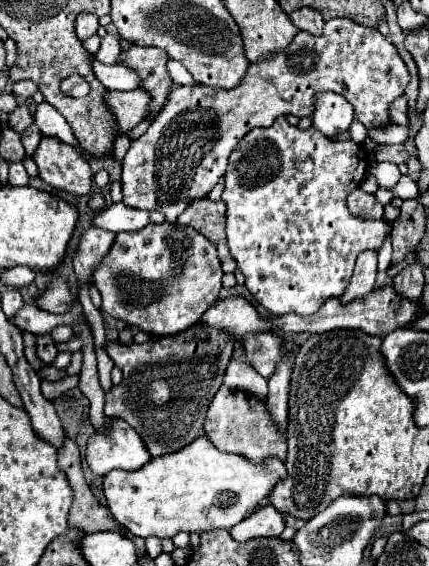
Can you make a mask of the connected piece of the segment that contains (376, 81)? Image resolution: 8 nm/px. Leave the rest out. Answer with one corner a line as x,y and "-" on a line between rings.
335,18
325,22
323,36
319,38
307,32
297,32
285,50
253,62
235,88
223,90
213,86
177,86
171,92
165,110
155,118
149,130
131,142
131,148
123,160
123,204
143,210
159,210
169,222
175,222
193,200
201,200
211,192
217,180
225,174
229,154
247,134
247,130
253,130
255,126
271,126
277,116
311,116
313,96
317,92
337,92
345,96
353,104
355,118
359,122
363,122
367,128
383,126
389,124
387,106
405,92
409,80
411,76
405,62
397,54
395,46
379,30
369,30
347,18

